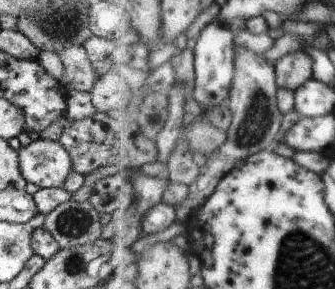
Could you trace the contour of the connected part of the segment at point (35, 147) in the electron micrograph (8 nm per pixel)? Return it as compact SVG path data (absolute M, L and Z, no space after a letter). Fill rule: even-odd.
M32 136L30 143L19 147L17 166L20 175L36 187L59 187L70 173L68 152L50 139Z

